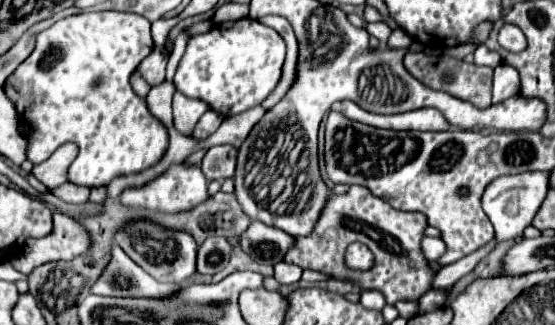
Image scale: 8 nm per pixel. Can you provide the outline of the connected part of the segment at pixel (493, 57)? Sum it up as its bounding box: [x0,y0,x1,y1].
[475,44,501,68]

